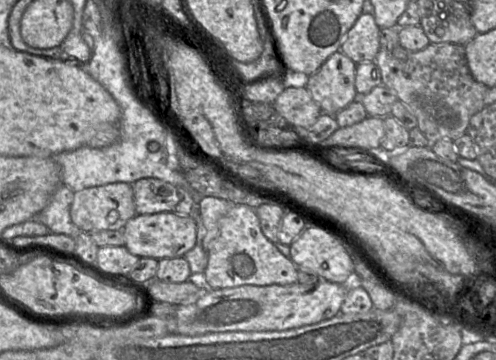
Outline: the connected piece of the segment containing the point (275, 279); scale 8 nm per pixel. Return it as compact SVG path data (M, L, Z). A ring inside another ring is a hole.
M235 204L219 220L218 236L210 243L208 264L201 282L209 289L242 285L286 286L298 282L298 268L263 234L255 209L246 204Z

